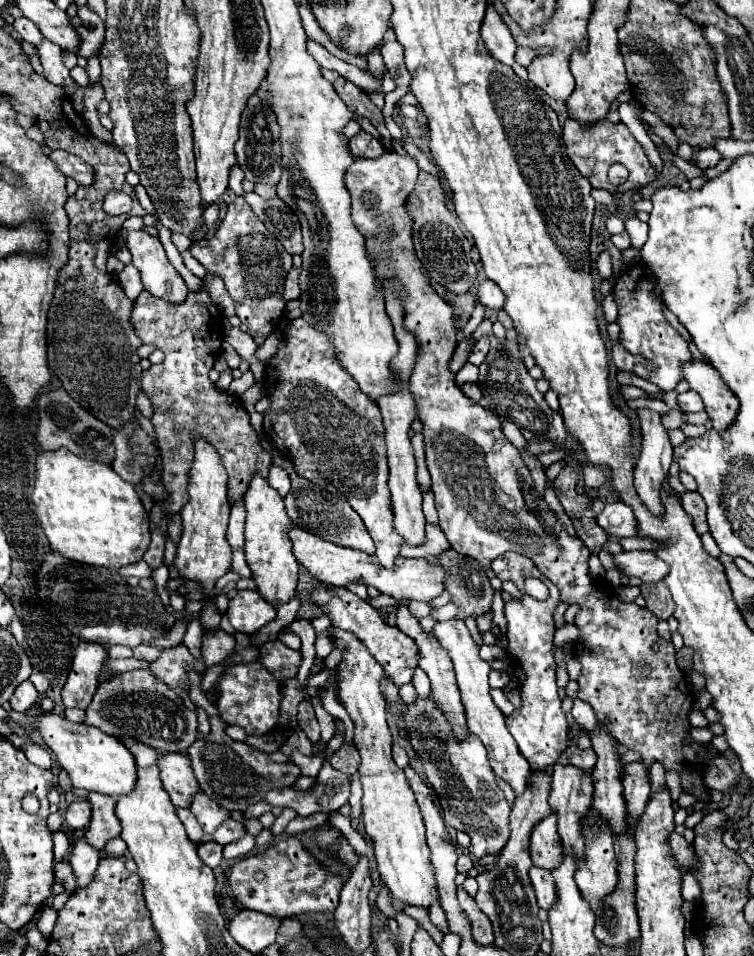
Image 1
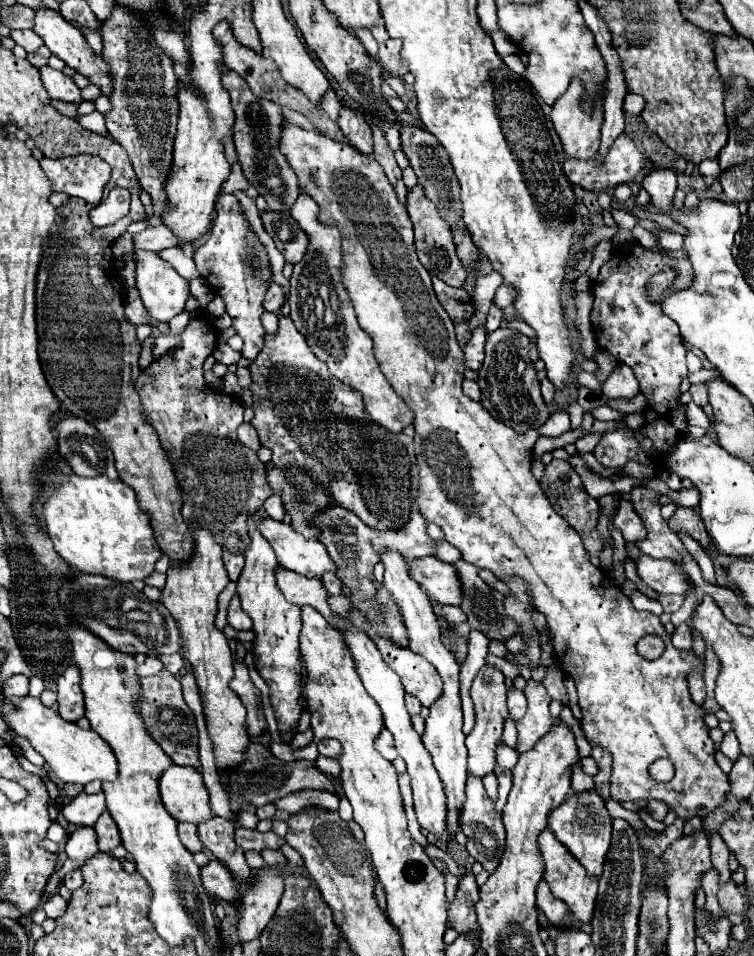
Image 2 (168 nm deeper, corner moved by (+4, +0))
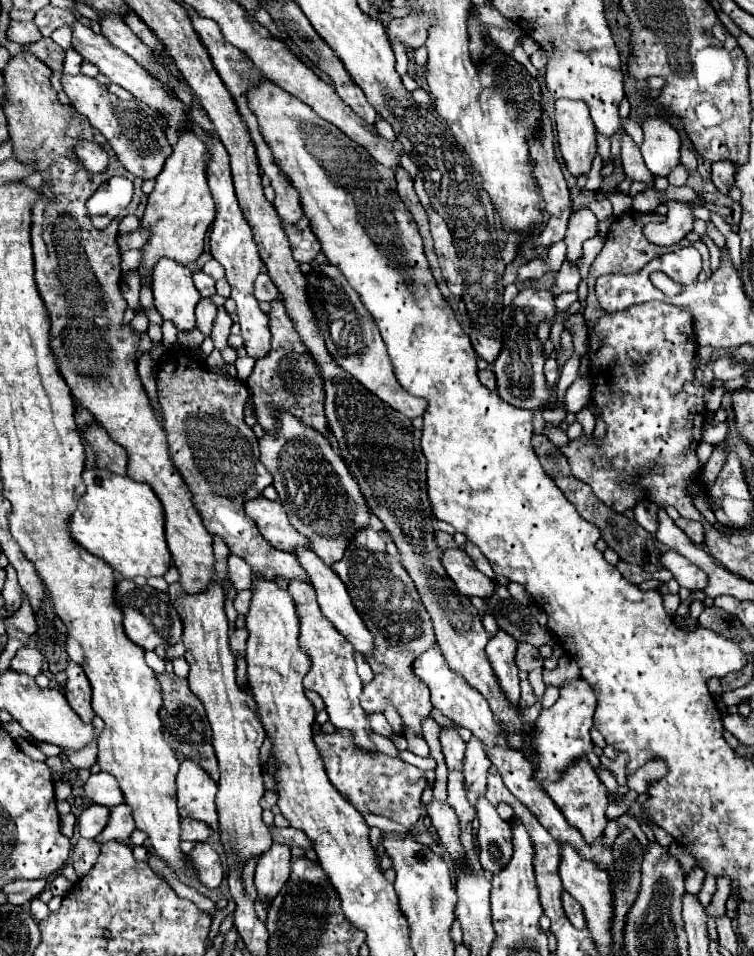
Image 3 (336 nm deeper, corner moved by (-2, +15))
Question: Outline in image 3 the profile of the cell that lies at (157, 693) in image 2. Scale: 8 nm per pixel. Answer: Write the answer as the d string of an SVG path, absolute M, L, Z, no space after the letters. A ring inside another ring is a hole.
M162 673L158 675L158 679L162 685L162 697L164 697L164 705L160 709L160 719L162 719L162 725L166 727L164 739L174 749L178 761L192 759L200 767L204 767L204 771L208 771L214 781L218 781L218 761L212 749L212 729L208 729L208 719L206 719L204 707L200 705L200 699L194 697L194 693L188 687L188 681L178 677L176 673Z

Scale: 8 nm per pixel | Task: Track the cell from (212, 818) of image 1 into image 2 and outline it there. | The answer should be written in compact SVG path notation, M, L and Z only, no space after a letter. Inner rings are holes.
M214 814L210 820L206 820L206 824L198 826L198 834L202 844L238 878L248 878L252 874L244 860L244 850L234 844L234 822L228 822Z

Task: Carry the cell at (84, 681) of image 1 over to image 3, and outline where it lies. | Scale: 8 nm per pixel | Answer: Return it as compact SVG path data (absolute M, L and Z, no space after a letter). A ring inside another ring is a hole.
M68 663L66 667L66 673L68 673L68 681L66 681L66 689L64 689L64 695L70 703L70 707L78 713L78 717L84 721L84 723L90 723L94 719L94 711L90 707L90 695L92 695L92 689L90 689L90 683L88 683L88 677L84 675L82 667L76 665L76 663Z

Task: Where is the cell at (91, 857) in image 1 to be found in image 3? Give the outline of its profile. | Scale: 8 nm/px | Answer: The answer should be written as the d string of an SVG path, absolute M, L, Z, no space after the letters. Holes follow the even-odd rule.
M96 803L88 805L78 819L80 835L86 837L86 839L94 839L96 835L100 835L104 825L108 823L108 813L110 813L108 807L102 807L102 805L96 805Z

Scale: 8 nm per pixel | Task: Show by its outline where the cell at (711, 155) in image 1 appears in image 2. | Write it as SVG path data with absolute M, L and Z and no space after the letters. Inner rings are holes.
M706 158L706 160L702 160L702 162L698 164L698 170L700 170L700 174L702 174L702 178L704 178L706 184L710 184L714 178L720 176L718 160L710 160L710 158Z

